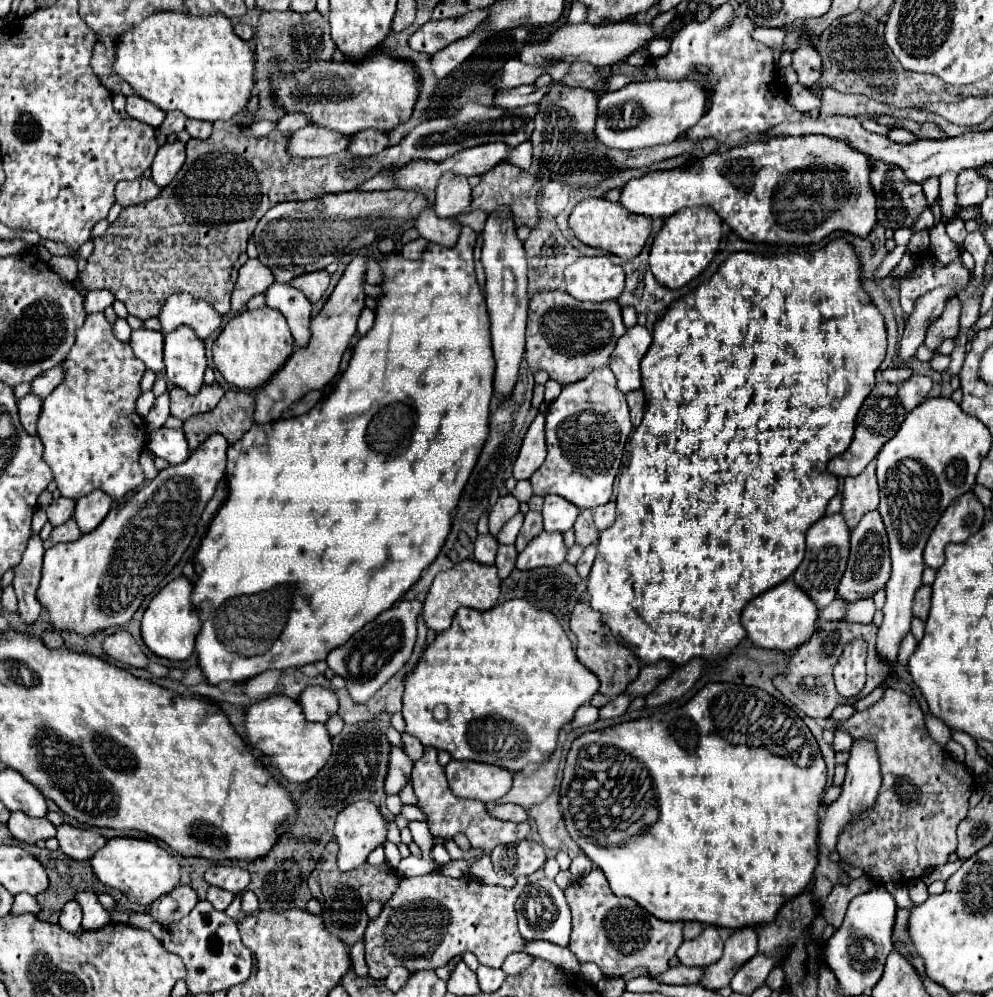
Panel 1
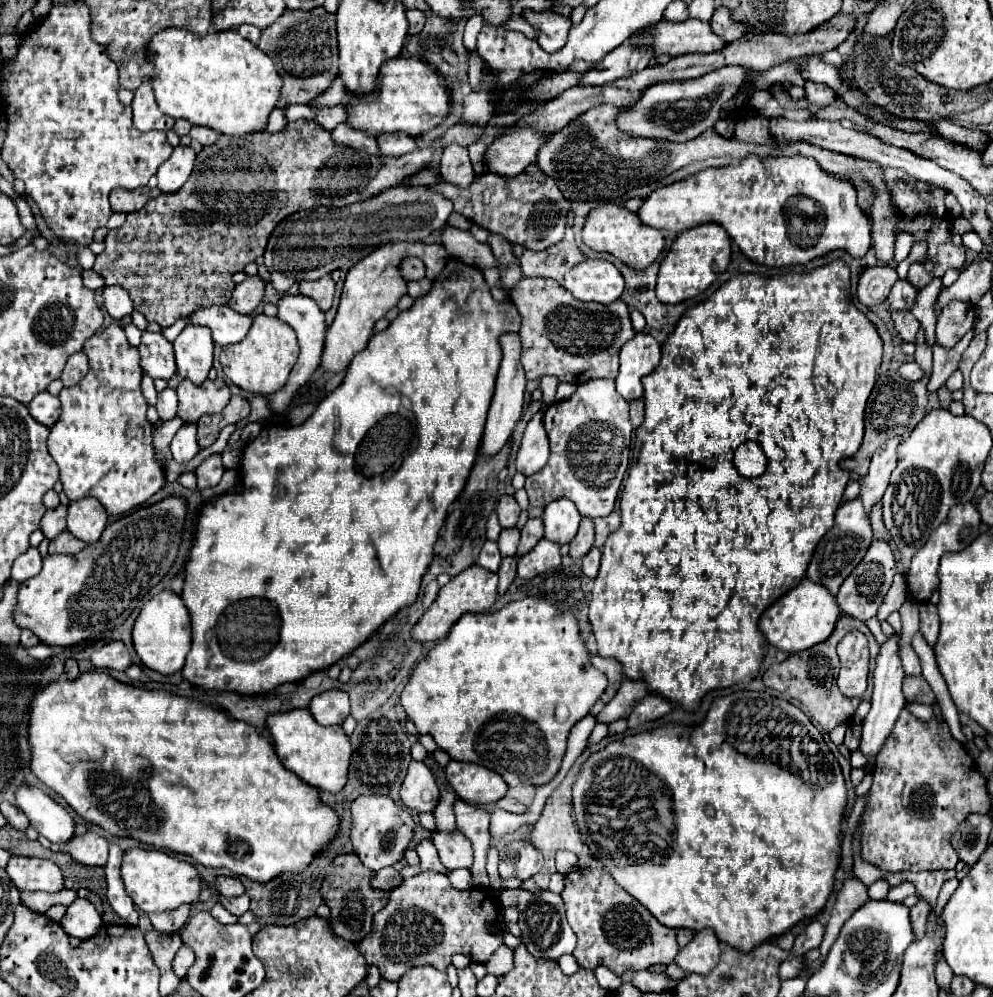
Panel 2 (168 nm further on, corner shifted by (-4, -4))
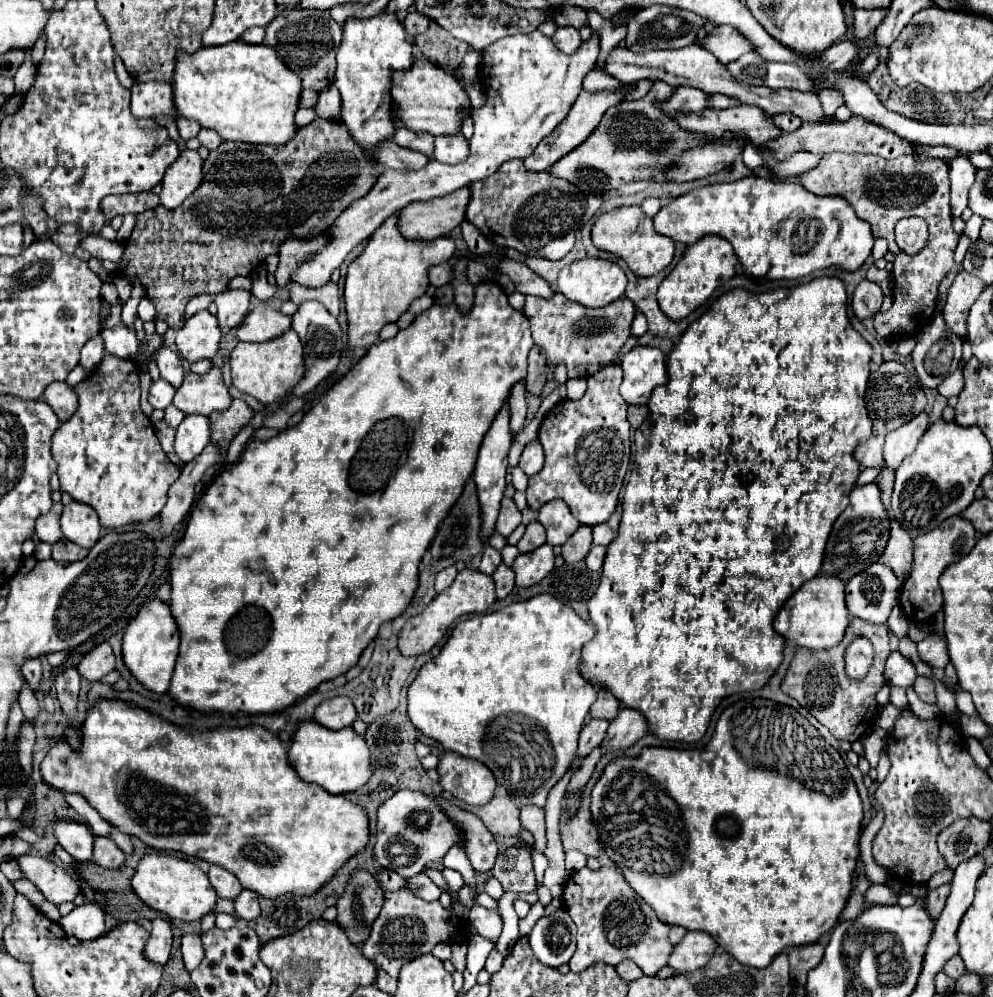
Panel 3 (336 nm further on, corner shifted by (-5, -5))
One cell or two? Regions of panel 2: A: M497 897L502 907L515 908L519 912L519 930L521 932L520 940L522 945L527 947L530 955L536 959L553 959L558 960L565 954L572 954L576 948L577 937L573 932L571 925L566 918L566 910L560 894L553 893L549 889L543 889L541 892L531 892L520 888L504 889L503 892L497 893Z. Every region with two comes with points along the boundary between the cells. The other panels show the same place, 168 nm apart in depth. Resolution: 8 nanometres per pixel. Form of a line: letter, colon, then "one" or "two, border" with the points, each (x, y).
A: one

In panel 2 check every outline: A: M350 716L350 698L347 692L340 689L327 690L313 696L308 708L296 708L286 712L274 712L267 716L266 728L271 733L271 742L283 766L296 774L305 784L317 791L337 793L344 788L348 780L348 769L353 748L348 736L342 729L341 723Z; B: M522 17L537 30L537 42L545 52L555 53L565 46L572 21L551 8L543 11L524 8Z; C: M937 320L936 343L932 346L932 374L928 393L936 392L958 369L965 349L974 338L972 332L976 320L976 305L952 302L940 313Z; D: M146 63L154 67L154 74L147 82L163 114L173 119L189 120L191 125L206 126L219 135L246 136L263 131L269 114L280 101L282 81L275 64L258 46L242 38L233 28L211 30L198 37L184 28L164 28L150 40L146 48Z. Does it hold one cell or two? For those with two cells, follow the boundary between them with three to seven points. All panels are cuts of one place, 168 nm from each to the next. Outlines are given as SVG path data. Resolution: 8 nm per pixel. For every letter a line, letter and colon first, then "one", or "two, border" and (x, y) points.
A: two, border (308, 708), (312, 717), (321, 725), (340, 725)
B: one
C: two, border (971, 331), (949, 348), (935, 343)
D: one

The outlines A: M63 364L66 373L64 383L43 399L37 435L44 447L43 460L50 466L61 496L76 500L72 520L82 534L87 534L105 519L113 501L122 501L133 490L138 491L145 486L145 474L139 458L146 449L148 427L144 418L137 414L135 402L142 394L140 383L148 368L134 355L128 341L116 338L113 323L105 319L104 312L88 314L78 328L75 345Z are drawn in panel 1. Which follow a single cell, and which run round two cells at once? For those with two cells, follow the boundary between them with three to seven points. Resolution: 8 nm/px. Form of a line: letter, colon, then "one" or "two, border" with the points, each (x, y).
A: two, border (76, 500), (91, 491), (102, 490), (112, 501)

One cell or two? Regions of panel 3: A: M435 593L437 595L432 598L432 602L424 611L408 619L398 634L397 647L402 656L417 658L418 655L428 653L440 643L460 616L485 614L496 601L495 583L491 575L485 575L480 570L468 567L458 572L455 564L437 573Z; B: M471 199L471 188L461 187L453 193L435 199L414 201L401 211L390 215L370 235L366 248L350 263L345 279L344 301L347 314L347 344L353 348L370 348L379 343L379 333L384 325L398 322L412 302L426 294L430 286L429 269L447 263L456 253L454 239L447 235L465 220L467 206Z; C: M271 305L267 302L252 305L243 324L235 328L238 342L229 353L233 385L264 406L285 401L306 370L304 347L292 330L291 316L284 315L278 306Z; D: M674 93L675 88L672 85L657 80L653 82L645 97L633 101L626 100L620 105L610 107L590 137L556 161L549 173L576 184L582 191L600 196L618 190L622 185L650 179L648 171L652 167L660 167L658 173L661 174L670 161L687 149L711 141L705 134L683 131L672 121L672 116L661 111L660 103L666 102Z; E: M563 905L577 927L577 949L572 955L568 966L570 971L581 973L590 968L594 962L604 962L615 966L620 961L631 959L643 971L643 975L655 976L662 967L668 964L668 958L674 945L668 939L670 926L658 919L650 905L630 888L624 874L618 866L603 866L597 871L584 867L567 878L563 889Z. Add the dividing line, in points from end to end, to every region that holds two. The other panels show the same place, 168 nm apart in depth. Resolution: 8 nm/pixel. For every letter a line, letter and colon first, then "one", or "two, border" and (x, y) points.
A: two, border (458, 572), (451, 583), (444, 590), (437, 593)
B: two, border (399, 212), (396, 226), (404, 236), (420, 240), (431, 240), (437, 236), (446, 236)
C: two, border (291, 329), (287, 329), (279, 336), (270, 340), (261, 342), (238, 341)
D: one
E: one

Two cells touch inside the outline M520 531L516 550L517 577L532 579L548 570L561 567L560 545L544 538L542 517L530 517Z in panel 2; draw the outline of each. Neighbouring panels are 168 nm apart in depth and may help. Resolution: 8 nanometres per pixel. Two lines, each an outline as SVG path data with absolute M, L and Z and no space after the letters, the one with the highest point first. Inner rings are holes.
M530 517L525 526L520 531L520 542L516 550L516 555L521 558L531 551L537 542L544 538L544 523L542 517Z
M541 538L531 551L518 558L517 577L532 579L548 570L561 567L560 545L557 542Z

